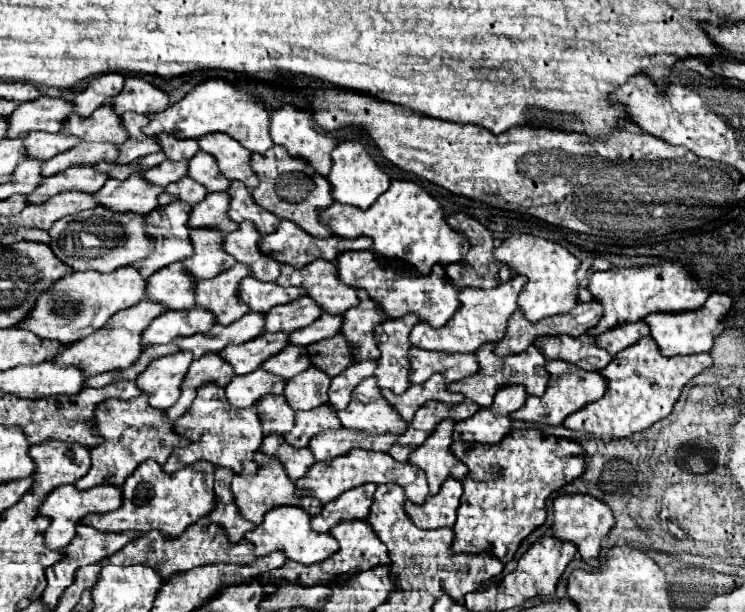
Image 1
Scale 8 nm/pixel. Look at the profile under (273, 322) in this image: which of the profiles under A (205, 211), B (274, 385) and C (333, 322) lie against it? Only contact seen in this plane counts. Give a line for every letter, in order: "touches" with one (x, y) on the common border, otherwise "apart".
A: apart
B: apart
C: touches (308, 324)

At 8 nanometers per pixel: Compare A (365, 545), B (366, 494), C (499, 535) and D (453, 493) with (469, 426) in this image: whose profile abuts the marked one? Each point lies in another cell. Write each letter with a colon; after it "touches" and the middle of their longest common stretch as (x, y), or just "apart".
A: apart
B: apart
C: touches (482, 442)
D: apart

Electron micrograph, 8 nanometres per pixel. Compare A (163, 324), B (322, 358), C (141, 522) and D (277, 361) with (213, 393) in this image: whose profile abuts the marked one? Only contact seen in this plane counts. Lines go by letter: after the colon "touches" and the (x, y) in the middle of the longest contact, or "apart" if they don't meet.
A: apart
B: apart
C: touches (208, 461)
D: apart

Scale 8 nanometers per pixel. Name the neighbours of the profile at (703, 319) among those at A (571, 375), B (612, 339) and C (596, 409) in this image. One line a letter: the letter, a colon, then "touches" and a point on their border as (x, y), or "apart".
A: apart
B: touches (648, 326)
C: touches (675, 355)

